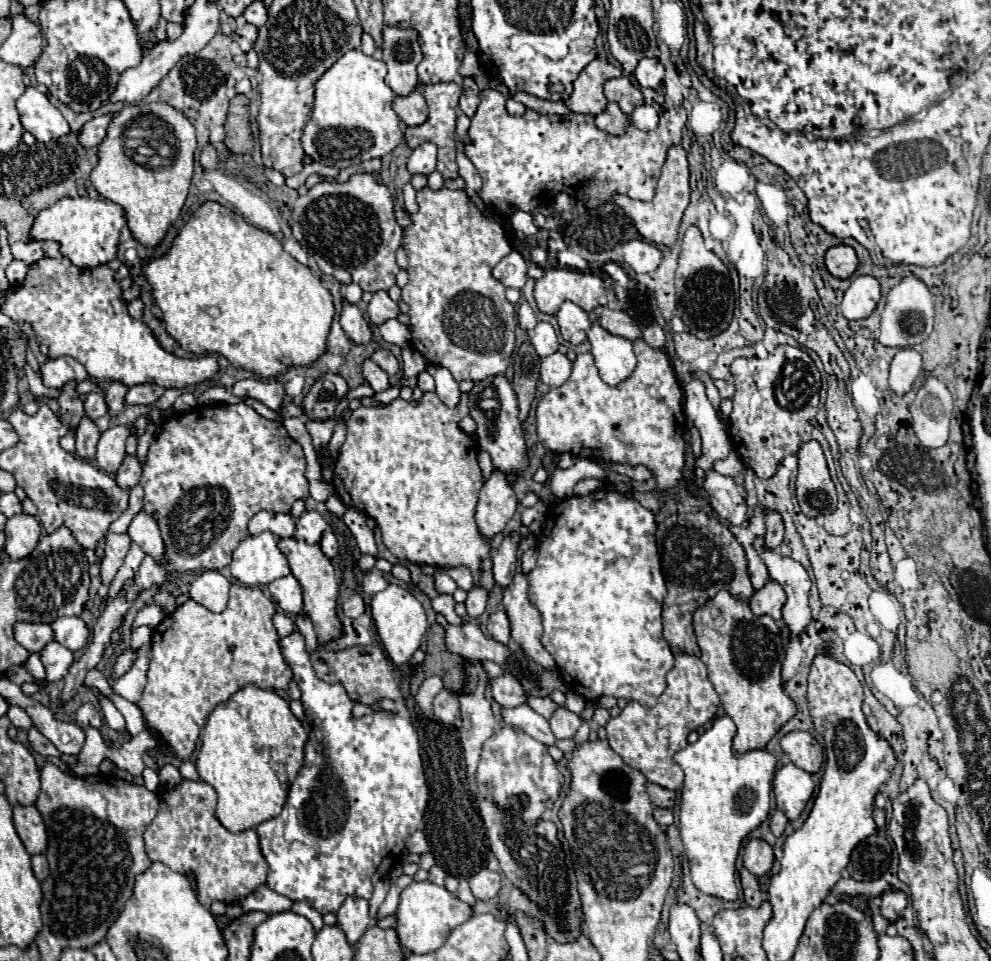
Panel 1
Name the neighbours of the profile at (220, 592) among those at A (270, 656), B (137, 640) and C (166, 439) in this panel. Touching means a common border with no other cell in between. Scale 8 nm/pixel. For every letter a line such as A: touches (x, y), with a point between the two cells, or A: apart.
A: touches (209, 608)
B: apart
C: touches (213, 569)

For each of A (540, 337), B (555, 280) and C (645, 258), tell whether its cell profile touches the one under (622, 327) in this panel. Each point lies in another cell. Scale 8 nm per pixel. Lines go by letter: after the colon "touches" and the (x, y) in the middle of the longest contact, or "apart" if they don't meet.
A: apart
B: touches (599, 306)
C: apart

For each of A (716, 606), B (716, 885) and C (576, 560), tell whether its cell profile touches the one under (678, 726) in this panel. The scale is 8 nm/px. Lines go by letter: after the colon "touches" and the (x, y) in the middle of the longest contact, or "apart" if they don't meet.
A: touches (710, 680)
B: touches (680, 766)
C: touches (661, 693)

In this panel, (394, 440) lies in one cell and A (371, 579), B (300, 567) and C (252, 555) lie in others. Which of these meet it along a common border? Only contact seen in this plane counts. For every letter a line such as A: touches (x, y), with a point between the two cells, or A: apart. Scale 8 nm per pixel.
A: apart
B: apart
C: apart

